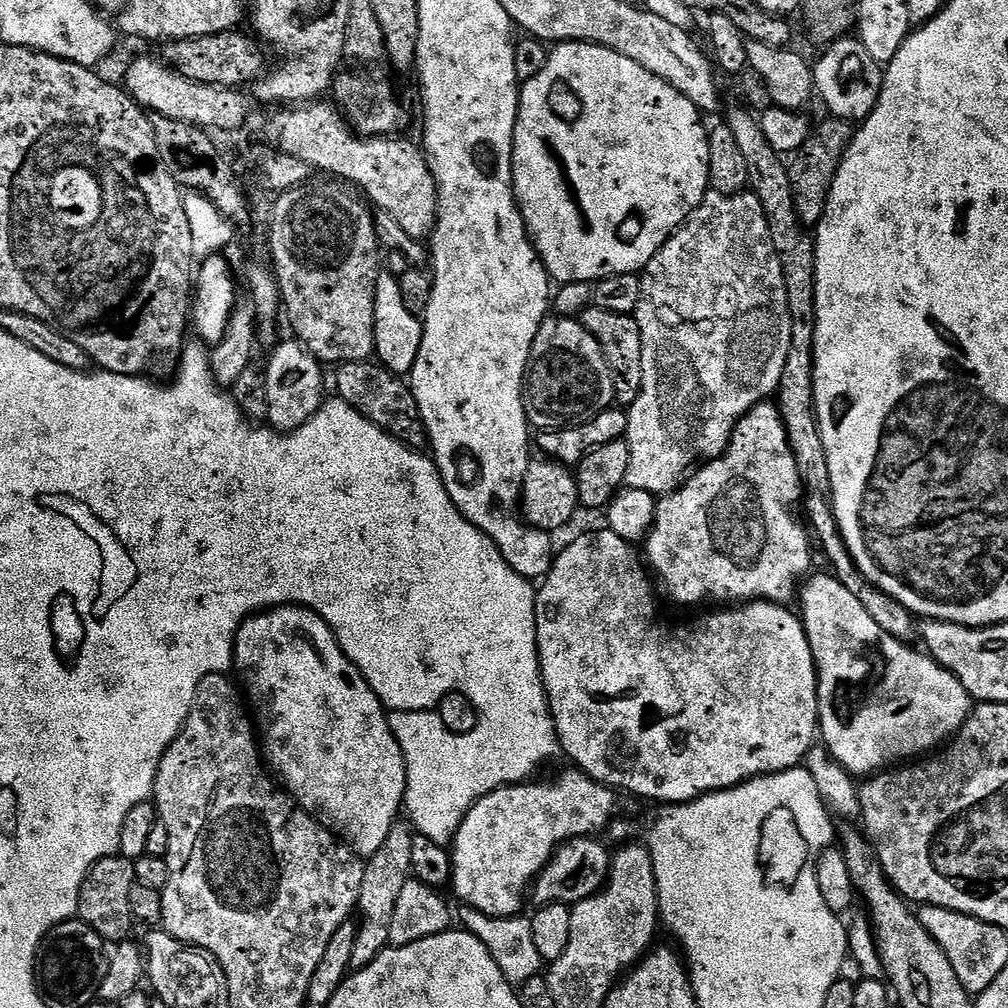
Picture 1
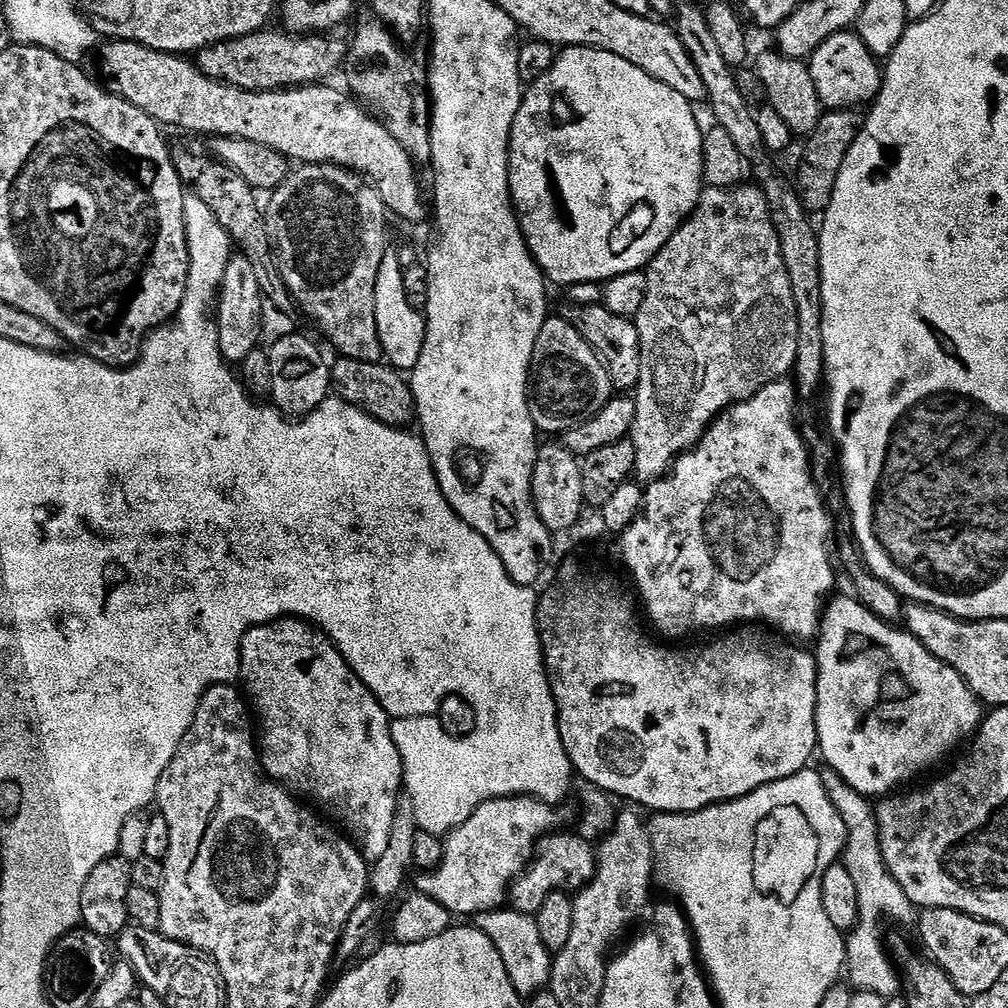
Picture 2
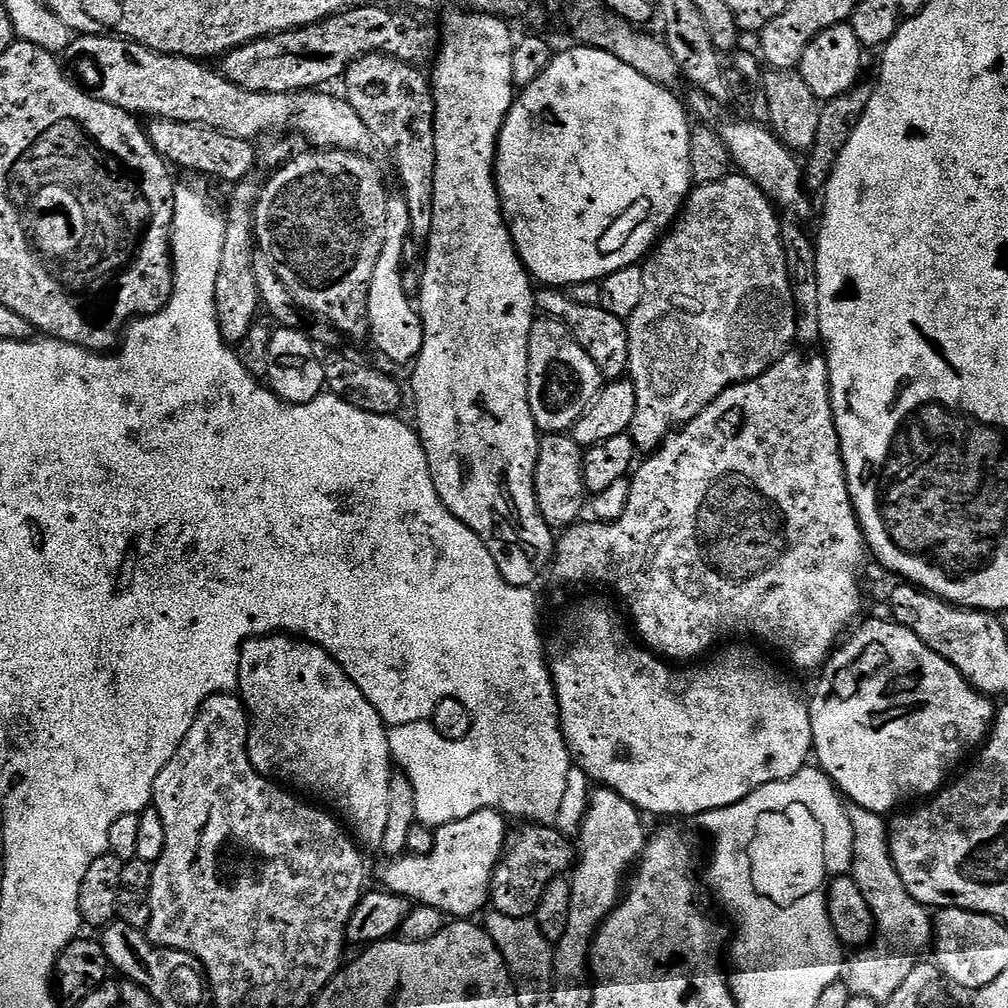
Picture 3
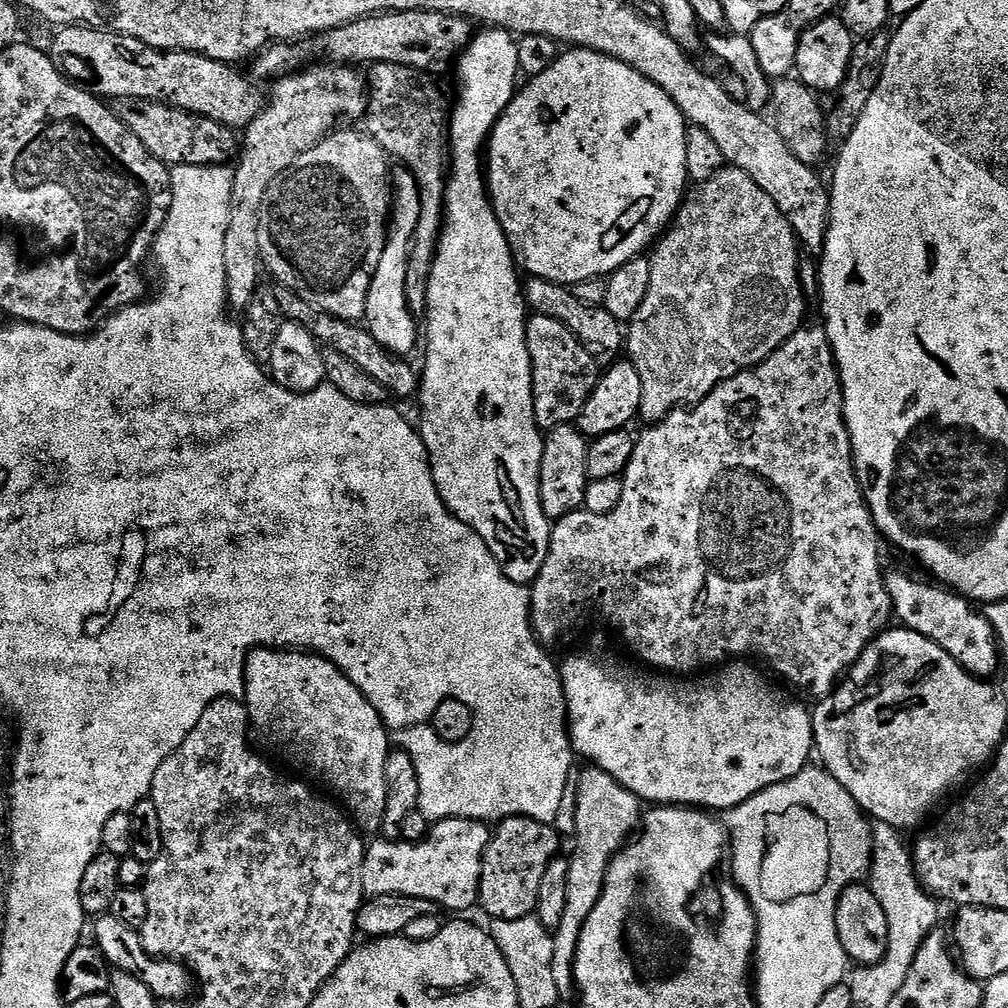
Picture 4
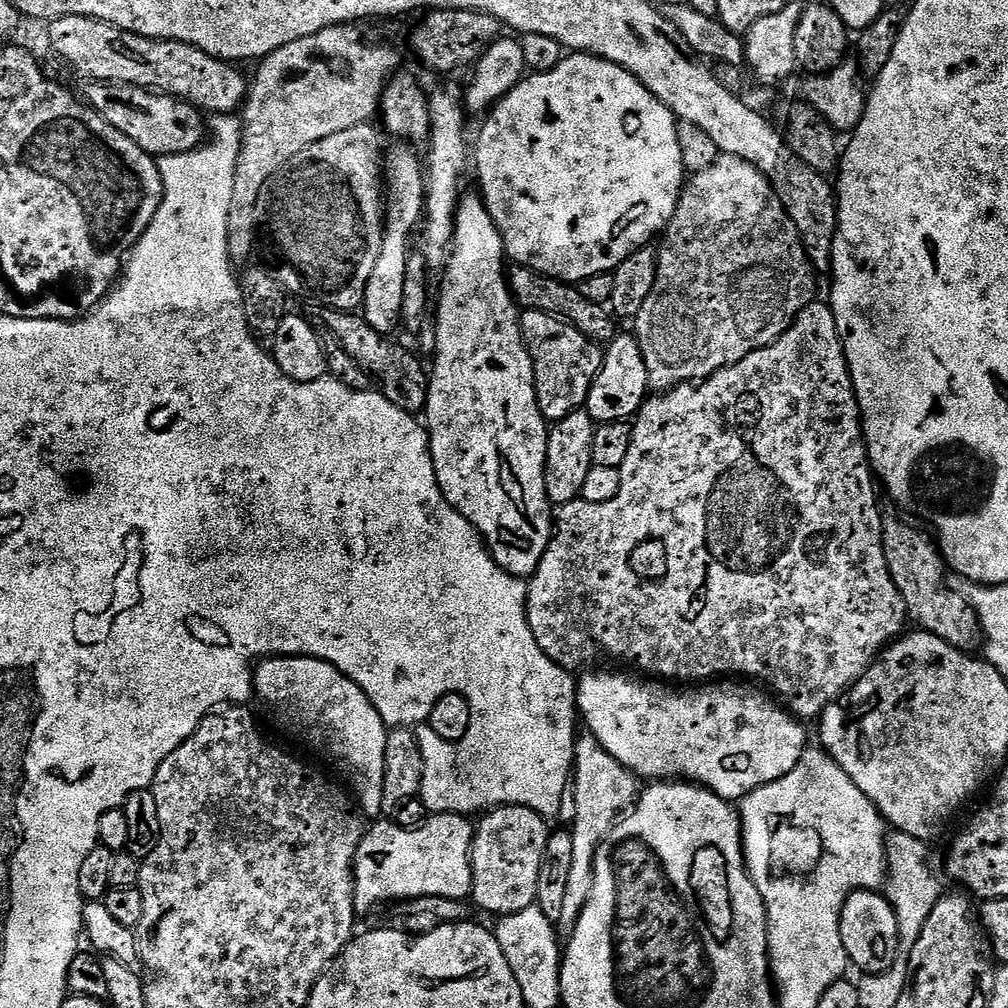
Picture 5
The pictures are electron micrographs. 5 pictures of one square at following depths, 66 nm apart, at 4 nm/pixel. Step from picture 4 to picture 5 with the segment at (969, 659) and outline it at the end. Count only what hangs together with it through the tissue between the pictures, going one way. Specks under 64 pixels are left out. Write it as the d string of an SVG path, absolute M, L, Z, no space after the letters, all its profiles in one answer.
M885 519L882 524L882 535L884 538L884 557L888 572L892 575L892 582L897 591L900 592L902 607L906 613L907 619L916 623L917 629L929 632L931 636L938 637L942 642L951 644L957 650L968 650L978 636L978 621L975 611L970 607L969 601L964 600L956 592L944 588L944 572L946 566L942 561L937 545L931 539L928 540L922 533L911 528L908 524L903 524L900 520Z

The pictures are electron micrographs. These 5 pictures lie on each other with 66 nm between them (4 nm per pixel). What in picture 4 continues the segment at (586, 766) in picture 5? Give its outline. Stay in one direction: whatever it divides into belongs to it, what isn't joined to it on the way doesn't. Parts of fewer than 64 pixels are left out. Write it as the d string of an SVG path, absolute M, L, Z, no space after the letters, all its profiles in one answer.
M591 766L585 767L585 769L585 772L580 776L580 781L576 780L574 784L574 790L576 786L576 853L570 856L568 866L566 914L562 914L562 922L554 930L554 978L561 990L573 987L572 963L576 961L580 931L586 918L590 918L594 906L600 900L600 895L604 889L604 876L608 872L610 862L615 858L617 852L629 843L630 837L642 824L642 811L640 812L642 802L633 792L626 790L626 786L622 786L614 778L610 778L610 774L606 774L606 770Z

